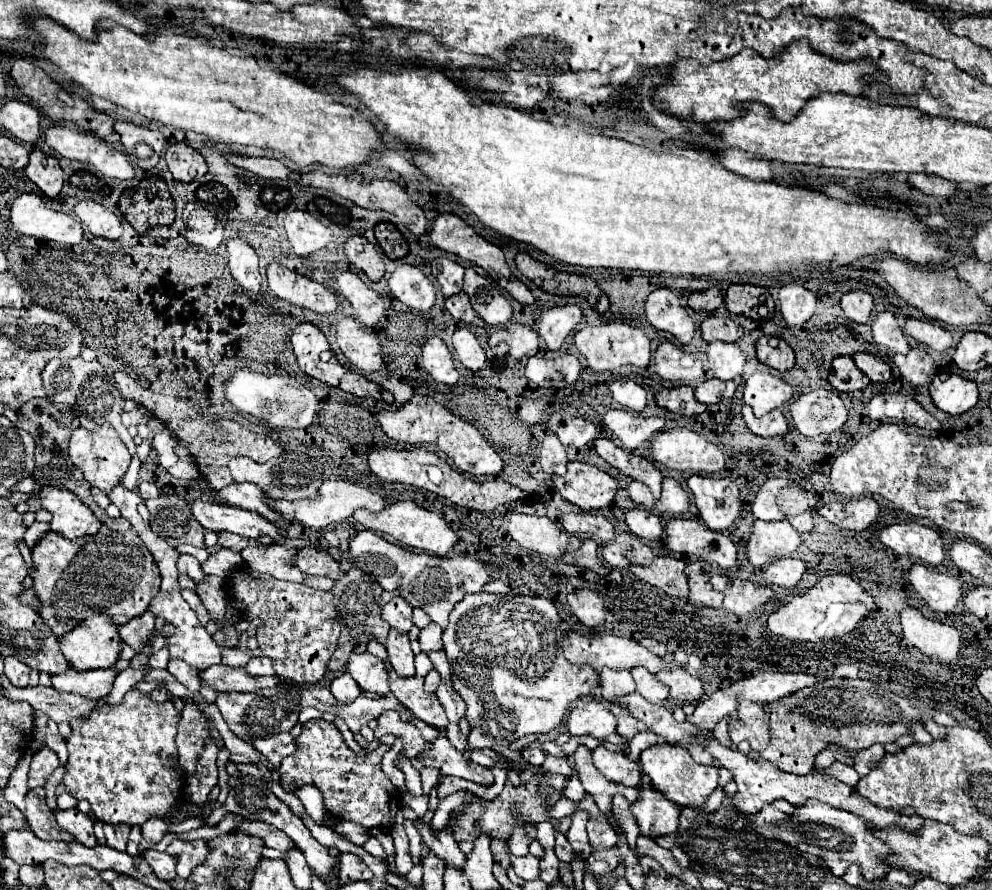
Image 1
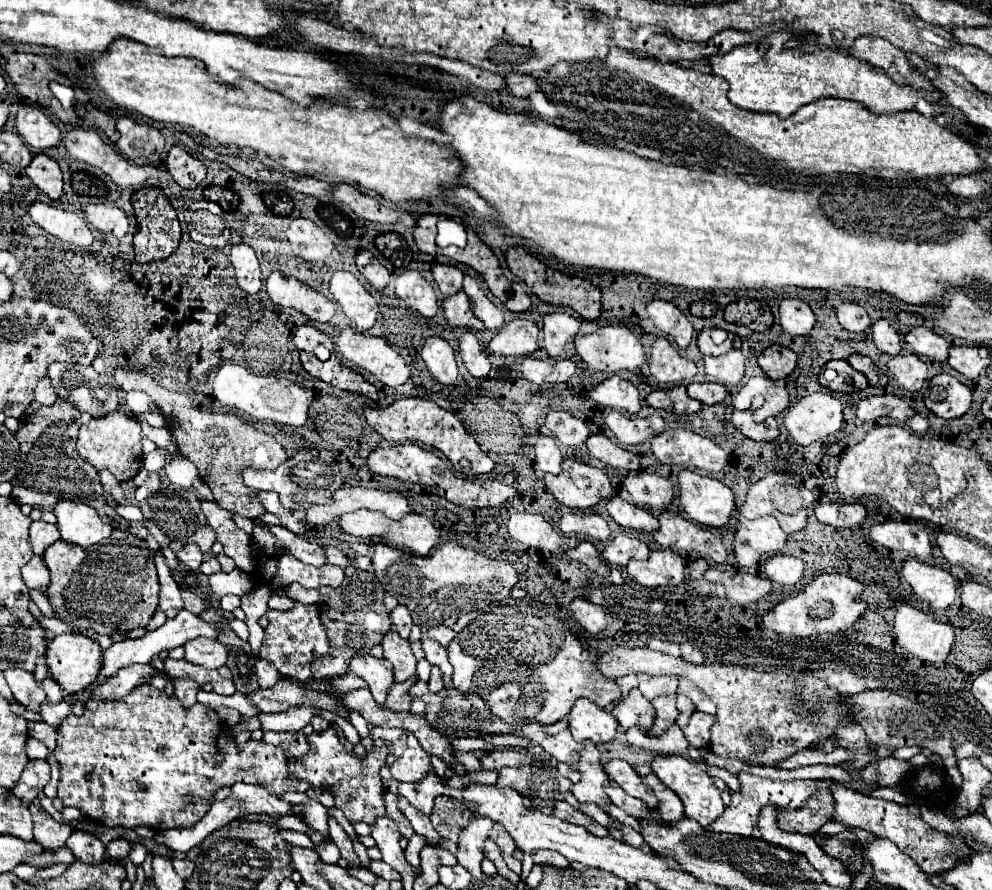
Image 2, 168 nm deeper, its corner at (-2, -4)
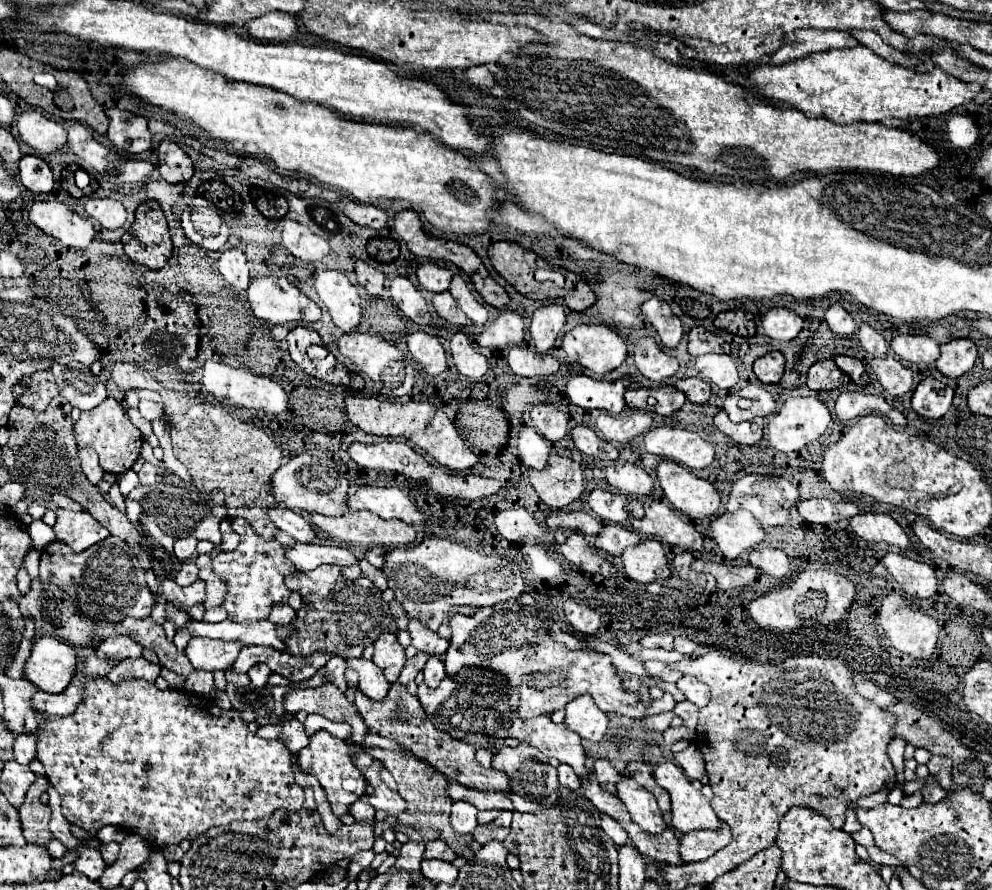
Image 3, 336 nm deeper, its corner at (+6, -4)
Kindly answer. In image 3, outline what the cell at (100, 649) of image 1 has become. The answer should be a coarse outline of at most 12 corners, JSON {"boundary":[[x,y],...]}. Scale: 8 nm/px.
{"boundary":[[36,638],[24,676],[44,692],[66,690],[76,650]]}

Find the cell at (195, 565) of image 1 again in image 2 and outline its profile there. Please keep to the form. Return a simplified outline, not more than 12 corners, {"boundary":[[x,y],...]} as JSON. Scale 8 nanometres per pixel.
{"boundary":[[196,544],[184,546],[176,556],[198,570],[204,554]]}

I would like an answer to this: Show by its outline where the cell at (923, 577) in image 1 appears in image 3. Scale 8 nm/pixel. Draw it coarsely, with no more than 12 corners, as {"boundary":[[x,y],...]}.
{"boundary":[[894,552],[882,562],[906,594],[932,598],[932,566]]}

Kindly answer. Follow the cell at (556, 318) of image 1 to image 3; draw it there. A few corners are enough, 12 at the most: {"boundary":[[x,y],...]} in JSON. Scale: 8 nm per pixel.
{"boundary":[[562,304],[534,312],[530,334],[548,354],[566,326]]}

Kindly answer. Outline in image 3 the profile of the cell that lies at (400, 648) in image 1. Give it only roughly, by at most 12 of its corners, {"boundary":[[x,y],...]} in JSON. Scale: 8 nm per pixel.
{"boundary":[[396,634],[376,638],[372,660],[390,684],[406,664]]}

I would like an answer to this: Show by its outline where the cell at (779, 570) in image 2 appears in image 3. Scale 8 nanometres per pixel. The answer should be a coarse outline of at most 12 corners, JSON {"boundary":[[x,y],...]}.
{"boundary":[[756,548],[750,564],[772,578],[790,572],[782,550]]}

